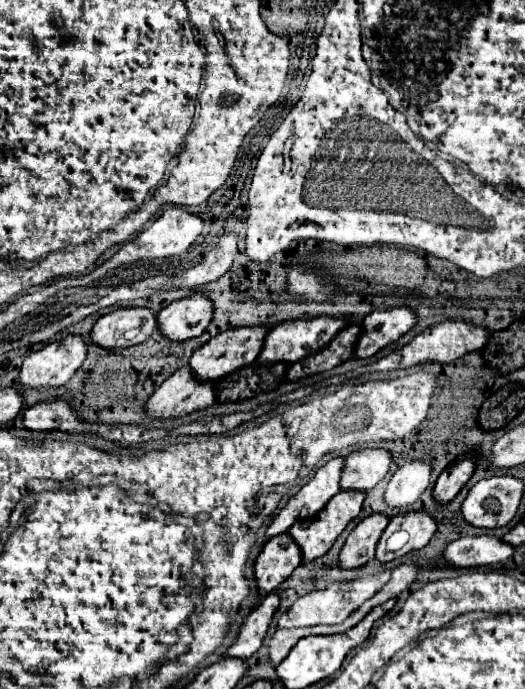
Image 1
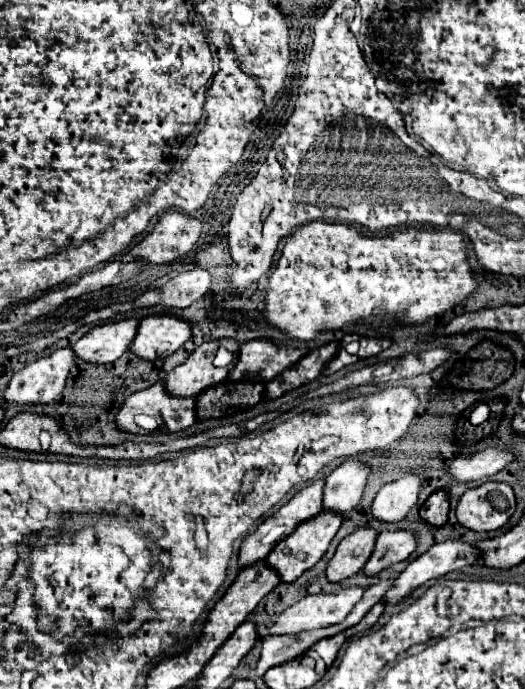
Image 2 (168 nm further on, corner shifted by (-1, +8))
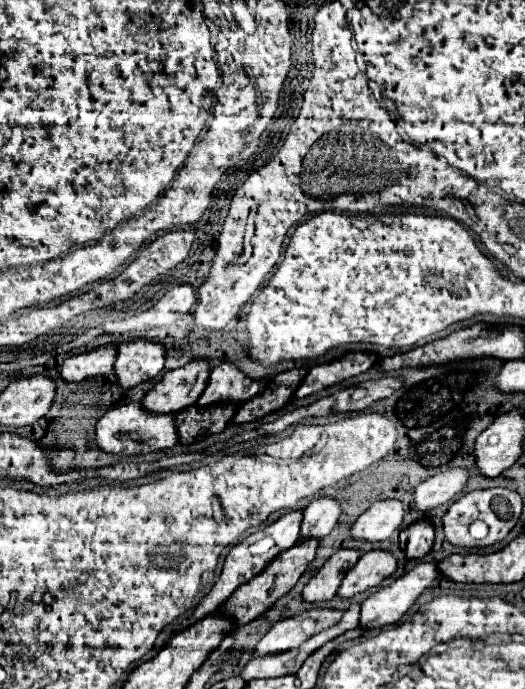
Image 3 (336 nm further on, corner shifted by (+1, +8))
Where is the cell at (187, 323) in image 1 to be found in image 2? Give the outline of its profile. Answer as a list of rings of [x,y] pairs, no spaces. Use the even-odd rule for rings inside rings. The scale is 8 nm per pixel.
[[[147,316],[137,328],[129,350],[143,360],[157,360],[179,350],[191,336],[191,324],[177,316]]]

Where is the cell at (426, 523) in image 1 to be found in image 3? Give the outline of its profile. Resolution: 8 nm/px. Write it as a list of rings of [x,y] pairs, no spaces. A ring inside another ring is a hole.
[[[369,550],[361,554],[359,562],[347,572],[337,596],[351,598],[373,586],[379,586],[397,570],[397,558],[387,550]]]

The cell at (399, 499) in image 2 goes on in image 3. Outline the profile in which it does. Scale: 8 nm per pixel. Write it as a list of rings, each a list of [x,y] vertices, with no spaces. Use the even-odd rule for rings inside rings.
[[[397,498],[373,502],[353,524],[351,536],[381,542],[387,540],[395,530],[399,530],[405,516],[405,504]]]

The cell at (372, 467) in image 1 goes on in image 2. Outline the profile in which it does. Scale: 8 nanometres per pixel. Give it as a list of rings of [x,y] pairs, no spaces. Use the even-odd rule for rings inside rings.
[[[351,458],[339,468],[335,468],[325,478],[323,510],[337,514],[351,512],[361,500],[369,472],[371,468],[361,464],[357,458]]]

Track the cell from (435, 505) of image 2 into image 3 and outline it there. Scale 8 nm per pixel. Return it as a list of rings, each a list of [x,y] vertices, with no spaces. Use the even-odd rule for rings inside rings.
[[[423,514],[417,522],[401,530],[399,540],[401,540],[401,548],[405,550],[407,558],[423,558],[433,546],[435,526],[429,520],[429,516]]]

